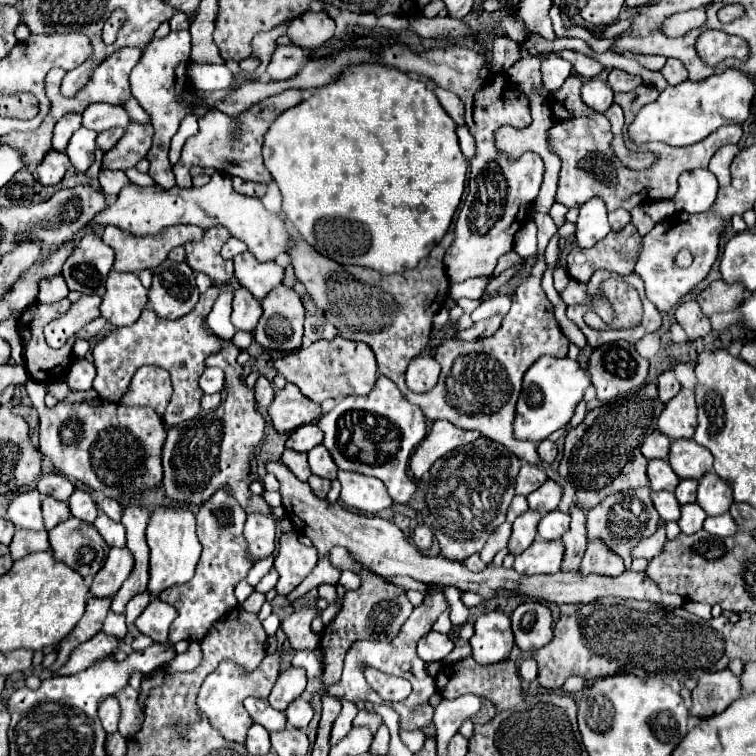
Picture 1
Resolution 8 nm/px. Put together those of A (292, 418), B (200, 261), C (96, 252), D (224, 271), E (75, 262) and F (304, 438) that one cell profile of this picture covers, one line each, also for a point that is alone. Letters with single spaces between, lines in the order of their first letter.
A
B D
C E
F

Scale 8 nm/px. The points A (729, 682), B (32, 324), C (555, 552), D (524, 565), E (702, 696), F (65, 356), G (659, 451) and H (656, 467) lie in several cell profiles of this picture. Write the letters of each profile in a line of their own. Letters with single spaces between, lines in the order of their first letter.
A E
B F
C D
G
H

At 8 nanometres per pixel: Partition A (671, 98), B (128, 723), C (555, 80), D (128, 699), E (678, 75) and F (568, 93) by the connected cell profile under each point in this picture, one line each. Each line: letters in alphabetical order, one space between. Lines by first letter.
A
B D
C
E
F

